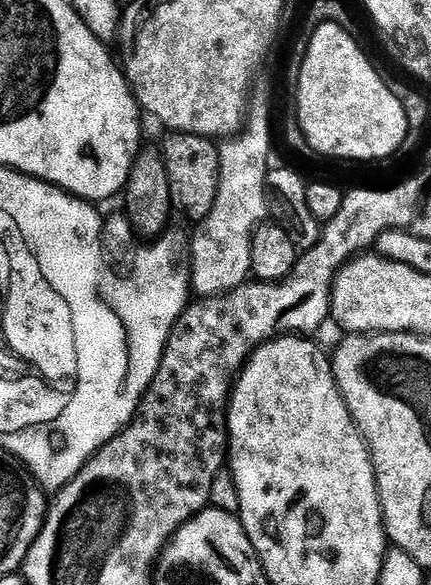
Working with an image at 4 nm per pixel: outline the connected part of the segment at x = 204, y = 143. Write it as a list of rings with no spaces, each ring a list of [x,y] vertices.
[[[170,132],[165,136],[166,143],[161,144],[160,151],[168,172],[171,204],[178,214],[182,213],[184,217],[191,218],[191,223],[197,224],[212,212],[212,204],[216,204],[220,184],[219,147],[211,139],[201,138],[198,134]]]

